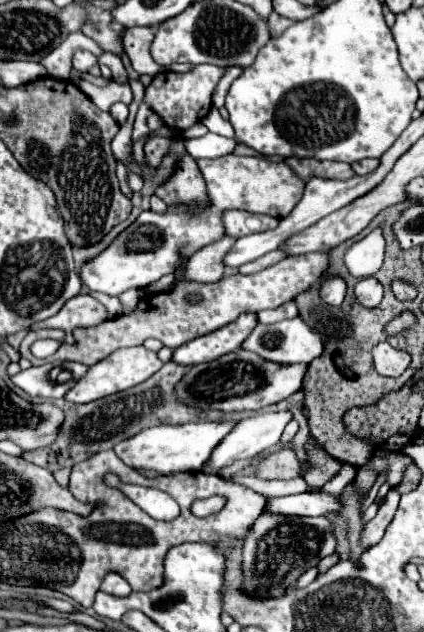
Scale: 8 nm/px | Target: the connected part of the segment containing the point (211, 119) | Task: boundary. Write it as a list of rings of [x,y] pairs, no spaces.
[[[212,107],[210,112],[202,119],[201,122],[208,128],[210,132],[232,138],[236,141],[236,144],[241,144],[241,142],[236,139],[230,122],[228,120],[225,120],[220,115],[217,108]]]

